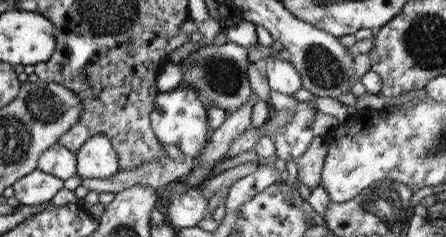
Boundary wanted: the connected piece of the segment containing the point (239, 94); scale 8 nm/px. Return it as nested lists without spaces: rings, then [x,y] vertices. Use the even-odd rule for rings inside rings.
[[[226,42],[222,46],[201,43],[195,52],[190,52],[178,64],[181,84],[197,95],[205,110],[214,106],[229,112],[240,108],[252,94],[246,74],[248,65],[247,50],[231,42]]]

